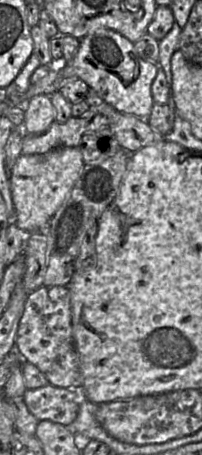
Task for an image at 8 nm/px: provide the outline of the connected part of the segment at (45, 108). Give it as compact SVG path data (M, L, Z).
M48 95L33 97L25 106L23 131L29 135L46 132L55 122L55 109Z

